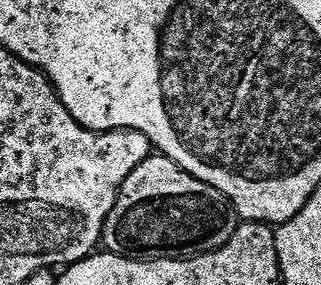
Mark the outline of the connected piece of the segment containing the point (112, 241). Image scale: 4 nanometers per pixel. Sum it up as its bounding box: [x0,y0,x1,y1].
[102,154,238,260]

